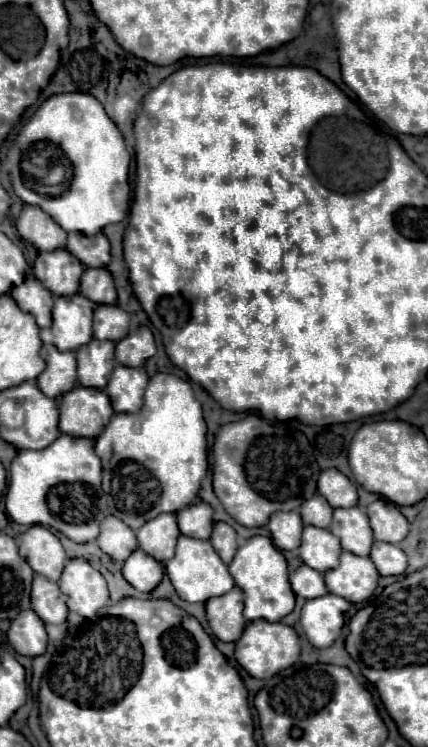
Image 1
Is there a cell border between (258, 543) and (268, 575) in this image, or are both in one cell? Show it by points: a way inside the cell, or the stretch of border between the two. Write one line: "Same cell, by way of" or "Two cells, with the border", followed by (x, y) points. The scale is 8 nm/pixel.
Same cell, by way of (252, 565)

